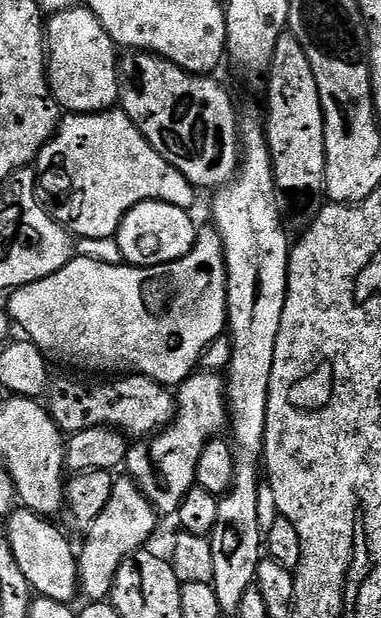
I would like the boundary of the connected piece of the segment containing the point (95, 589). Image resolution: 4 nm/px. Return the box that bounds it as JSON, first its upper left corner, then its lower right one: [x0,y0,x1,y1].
[79,477,158,602]

